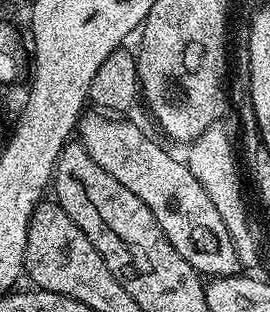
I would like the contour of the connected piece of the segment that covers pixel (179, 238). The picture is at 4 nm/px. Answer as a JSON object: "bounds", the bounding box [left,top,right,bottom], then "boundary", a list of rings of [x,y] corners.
{"bounds":[77,111,241,278],"boundary":[[[98,111],[80,117],[77,134],[89,156],[115,180],[133,192],[153,212],[167,240],[199,275],[221,278],[236,275],[241,268],[235,243],[217,206],[182,159],[173,158],[149,140],[127,118],[114,118]]]}

